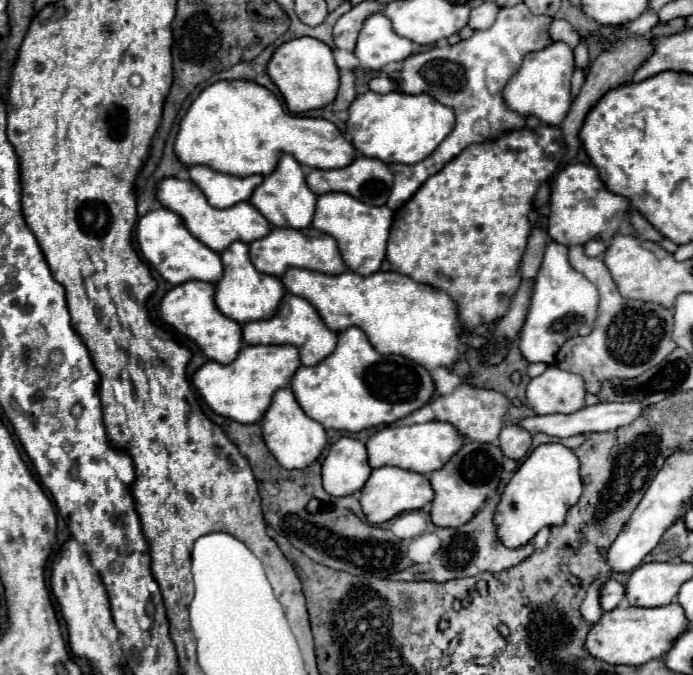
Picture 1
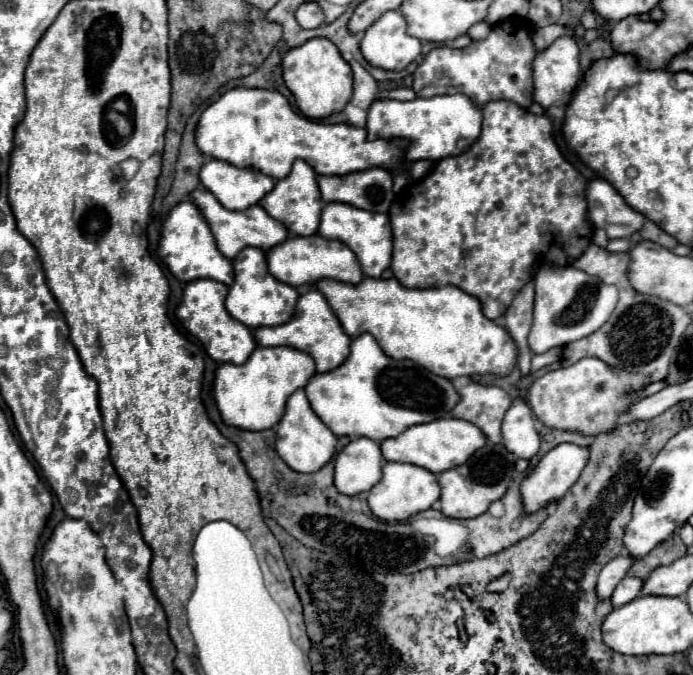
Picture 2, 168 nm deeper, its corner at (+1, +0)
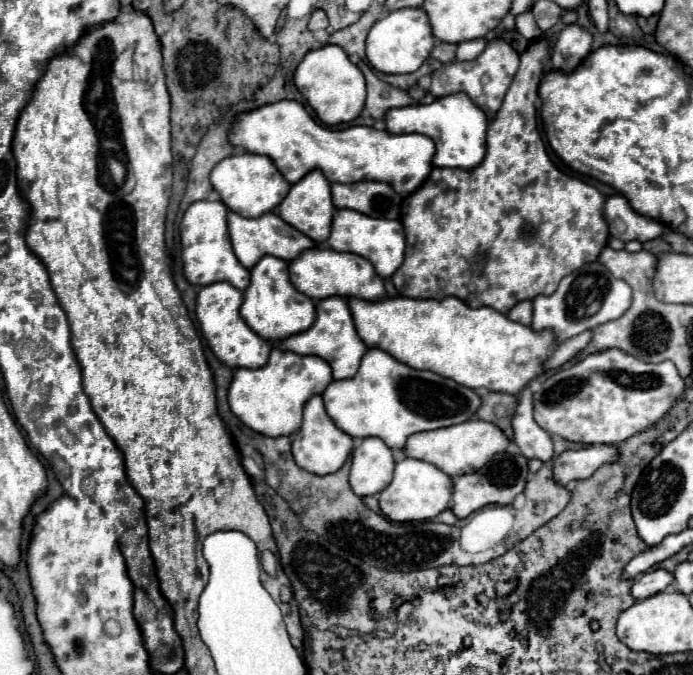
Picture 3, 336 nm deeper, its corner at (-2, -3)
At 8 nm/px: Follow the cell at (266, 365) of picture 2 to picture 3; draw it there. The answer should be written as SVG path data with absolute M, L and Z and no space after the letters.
M272 349L270 361L260 369L238 369L228 389L228 403L234 415L252 431L266 437L294 435L302 425L304 405L312 395L322 395L332 383L332 369L322 357L300 357L284 349Z

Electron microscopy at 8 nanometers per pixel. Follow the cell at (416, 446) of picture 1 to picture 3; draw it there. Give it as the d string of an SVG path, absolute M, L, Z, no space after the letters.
M464 421L464 423L458 423L458 425L452 425L452 427L444 427L444 429L434 429L434 431L422 431L422 433L414 433L404 451L408 457L414 457L414 459L422 459L422 461L428 461L432 465L436 465L438 469L442 469L444 473L448 473L450 477L456 477L456 475L464 475L464 473L474 473L476 469L484 467L496 453L502 453L506 451L510 439L504 437L504 433L488 423L488 421Z

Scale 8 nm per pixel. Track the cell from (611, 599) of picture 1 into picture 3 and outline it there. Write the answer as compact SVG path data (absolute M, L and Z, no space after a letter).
M666 569L648 571L648 573L642 573L640 577L636 577L636 581L632 585L632 597L646 599L660 591L666 591L672 585L674 585L674 573L670 573Z

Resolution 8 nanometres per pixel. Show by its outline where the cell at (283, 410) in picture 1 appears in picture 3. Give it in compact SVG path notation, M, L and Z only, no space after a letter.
M314 395L304 407L302 429L292 435L292 455L294 455L296 463L314 475L336 473L346 463L352 447L354 447L354 437L350 437L348 433L344 433L342 429L336 427L336 423L328 417L328 413L324 409L322 395Z

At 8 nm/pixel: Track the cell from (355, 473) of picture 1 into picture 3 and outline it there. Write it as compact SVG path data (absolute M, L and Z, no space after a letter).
M366 437L352 453L350 485L360 497L376 495L392 481L394 457L390 447L378 437Z

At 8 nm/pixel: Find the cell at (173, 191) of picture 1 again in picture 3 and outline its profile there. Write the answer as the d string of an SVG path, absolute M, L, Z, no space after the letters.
M230 211L228 213L228 229L230 229L234 253L246 269L252 269L256 265L256 261L260 261L260 257L264 257L264 255L274 255L284 261L292 261L300 253L316 247L316 243L310 237L304 237L304 233L300 233L298 229L294 229L286 221L282 221L276 213L266 213L258 219L246 219L246 217Z

